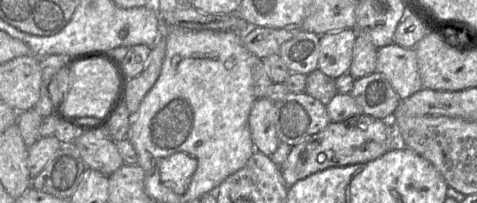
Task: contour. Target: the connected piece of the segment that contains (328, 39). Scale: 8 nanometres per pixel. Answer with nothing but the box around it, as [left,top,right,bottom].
[318,29,357,79]

